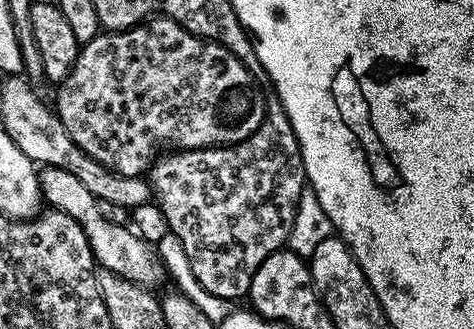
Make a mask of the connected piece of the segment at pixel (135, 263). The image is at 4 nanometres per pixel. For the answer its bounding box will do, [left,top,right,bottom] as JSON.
[38,166,167,288]

